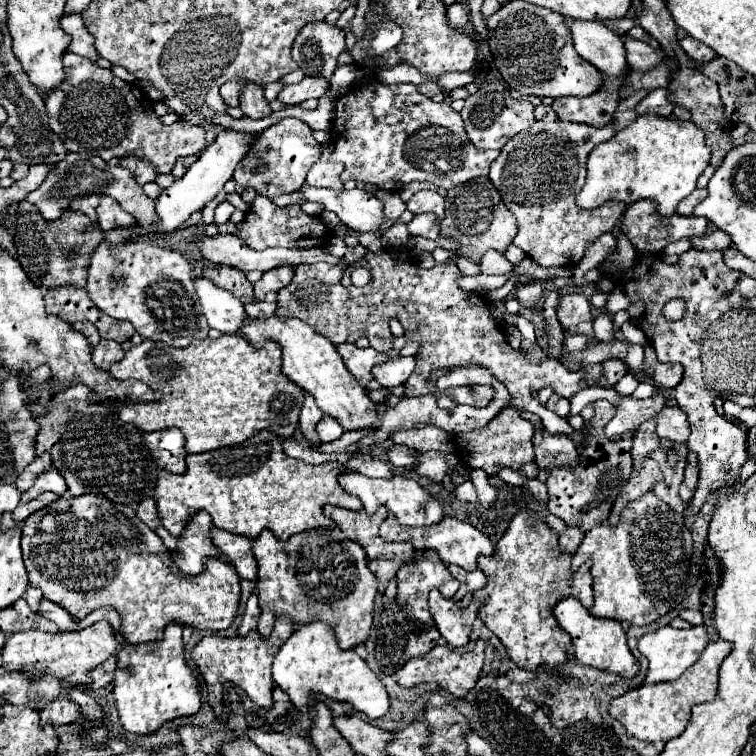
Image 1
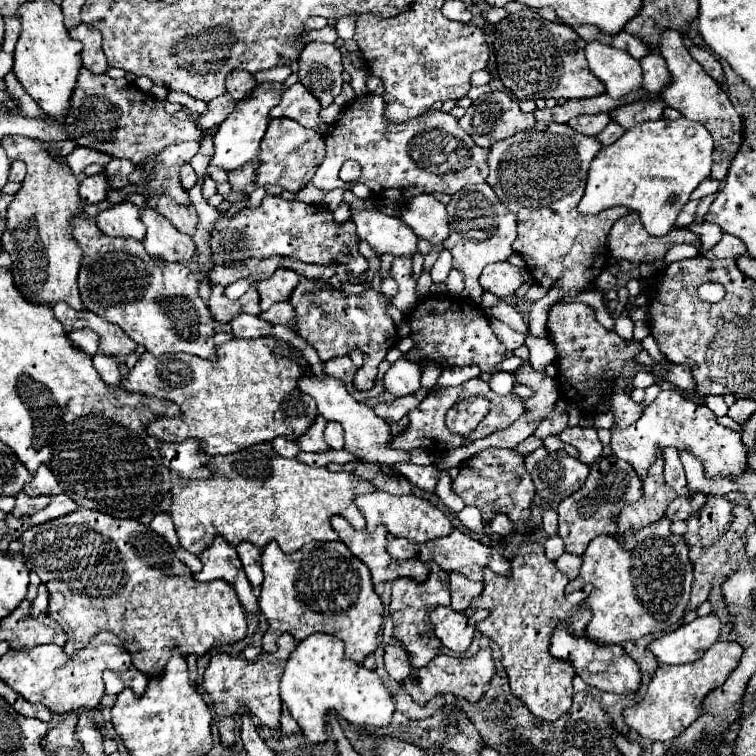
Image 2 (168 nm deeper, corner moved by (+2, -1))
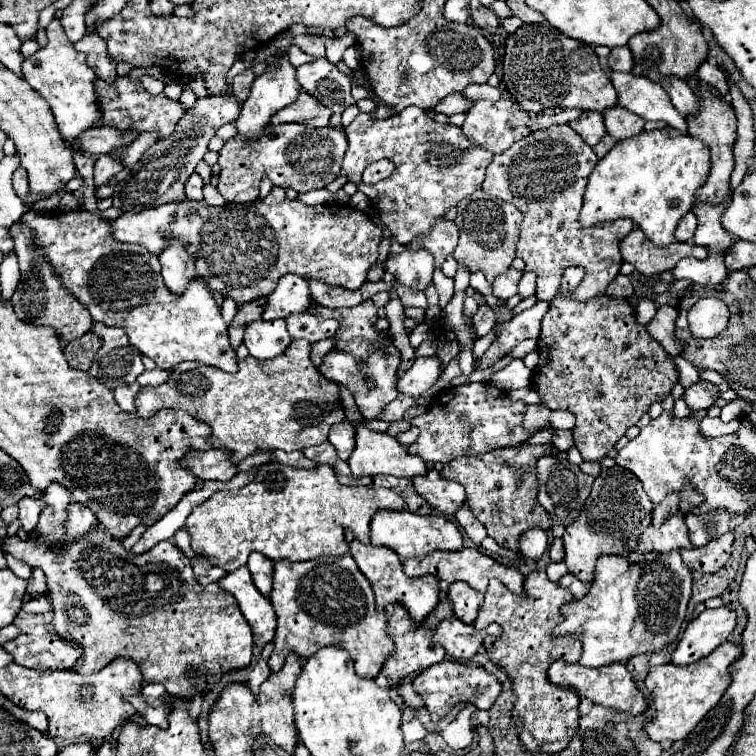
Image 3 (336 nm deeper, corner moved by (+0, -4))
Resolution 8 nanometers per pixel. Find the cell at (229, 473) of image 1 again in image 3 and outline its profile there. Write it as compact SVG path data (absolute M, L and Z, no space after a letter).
M268 462L256 470L256 476L250 484L230 492L214 492L206 502L196 506L186 520L186 530L190 534L190 544L196 554L212 558L208 560L210 564L230 572L238 566L244 566L250 552L260 552L270 560L288 558L292 562L312 560L320 554L342 556L348 552L344 528L352 528L356 536L368 536L372 514L380 508L402 510L406 508L406 504L396 492L382 486L342 486L336 480L334 468L326 464L320 464L312 470L304 470L284 466L280 462Z

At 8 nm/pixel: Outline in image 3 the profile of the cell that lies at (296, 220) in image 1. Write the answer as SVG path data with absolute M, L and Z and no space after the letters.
M278 186L264 200L248 204L216 208L192 200L172 202L142 212L124 212L110 224L116 240L136 242L152 254L164 250L164 238L180 238L190 252L196 252L196 270L206 286L232 296L238 304L268 296L276 282L254 284L266 276L278 280L284 274L300 274L302 278L318 278L332 286L356 290L366 282L370 266L378 260L382 240L382 230L364 212L340 204L306 206L300 200L288 200L284 188Z

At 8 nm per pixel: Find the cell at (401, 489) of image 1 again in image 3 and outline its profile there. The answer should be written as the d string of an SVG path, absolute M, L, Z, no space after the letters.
M378 510L370 522L372 544L392 548L400 558L410 556L426 556L434 550L460 550L462 534L454 522L444 518L442 514L420 516L410 510Z

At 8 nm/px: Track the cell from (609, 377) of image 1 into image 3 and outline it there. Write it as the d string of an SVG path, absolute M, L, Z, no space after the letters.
M620 466L602 468L600 476L596 476L590 496L584 502L580 516L566 526L564 532L564 562L568 572L572 572L582 582L592 582L596 558L602 554L620 554L626 556L636 548L638 536L650 526L652 516L652 500L640 486L640 480Z

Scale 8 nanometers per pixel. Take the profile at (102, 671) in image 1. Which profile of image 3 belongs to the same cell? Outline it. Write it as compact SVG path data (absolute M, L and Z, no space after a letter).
M144 684L140 694L134 694L134 698L128 698L128 702L136 708L138 716L144 718L144 722L154 724L158 728L166 728L168 698L170 696L162 684Z

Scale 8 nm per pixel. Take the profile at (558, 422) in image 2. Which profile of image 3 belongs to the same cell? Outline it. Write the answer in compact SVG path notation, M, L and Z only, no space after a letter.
M554 430L554 434L552 434L552 444L554 444L558 450L566 452L566 450L572 446L572 442L574 442L572 430Z

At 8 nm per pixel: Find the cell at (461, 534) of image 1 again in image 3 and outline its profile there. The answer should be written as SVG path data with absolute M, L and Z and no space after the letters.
M462 548L462 550L456 550L456 552L434 550L432 554L422 556L422 558L408 558L408 560L402 562L402 566L404 566L406 576L434 574L438 580L444 580L444 582L448 582L448 584L452 584L452 582L456 582L456 580L464 580L464 582L468 582L468 584L470 584L474 590L478 590L478 592L486 592L488 580L490 580L490 578L498 578L502 584L508 586L508 590L512 590L514 594L522 594L524 576L522 576L516 568L508 568L508 566L496 562L494 558L482 554L482 552L476 550L476 548Z

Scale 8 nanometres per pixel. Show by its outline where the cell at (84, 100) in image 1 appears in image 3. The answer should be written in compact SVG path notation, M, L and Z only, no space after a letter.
M128 76L117 77L116 82L108 84L100 78L96 78L94 82L96 86L96 94L98 94L98 108L100 108L100 124L98 126L110 126L124 132L156 132L158 138L166 138L172 134L172 130L176 128L178 120L184 116L184 110L178 102L166 98L164 94L152 96L148 94L140 80L130 80Z

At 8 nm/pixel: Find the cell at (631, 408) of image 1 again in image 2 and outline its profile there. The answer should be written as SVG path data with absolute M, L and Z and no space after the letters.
M676 389L662 391L646 409L644 415L630 425L628 429L616 429L612 412L597 414L594 417L596 428L610 429L612 431L612 453L618 459L628 461L640 479L646 479L648 469L654 465L656 455L666 449L674 447L678 451L690 451L704 463L704 475L708 479L720 477L738 477L748 469L748 449L740 439L740 433L716 423L714 413L694 399L682 397Z

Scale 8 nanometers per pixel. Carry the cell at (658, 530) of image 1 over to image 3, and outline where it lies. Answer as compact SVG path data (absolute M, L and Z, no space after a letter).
M646 552L642 562L634 562L634 564L626 562L626 558L616 558L616 554L604 554L596 562L594 582L590 584L588 594L580 600L574 598L568 606L564 606L562 614L566 618L562 624L554 628L554 634L562 636L574 632L576 636L580 636L582 640L580 664L588 668L606 666L612 662L624 662L644 652L658 652L678 636L686 616L690 592L692 592L692 576L678 552L668 552L668 554Z

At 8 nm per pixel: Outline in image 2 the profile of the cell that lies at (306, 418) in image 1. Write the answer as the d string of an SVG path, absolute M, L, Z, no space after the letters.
M320 417L318 421L314 421L314 425L306 431L306 435L298 441L302 451L310 451L310 453L324 453L330 447L324 441L324 427L326 427L326 419Z

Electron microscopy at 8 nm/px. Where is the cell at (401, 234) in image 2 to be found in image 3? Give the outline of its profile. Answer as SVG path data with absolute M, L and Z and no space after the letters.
M406 248L400 254L390 254L382 266L386 272L394 274L400 284L412 290L424 290L432 282L434 258L424 248Z

